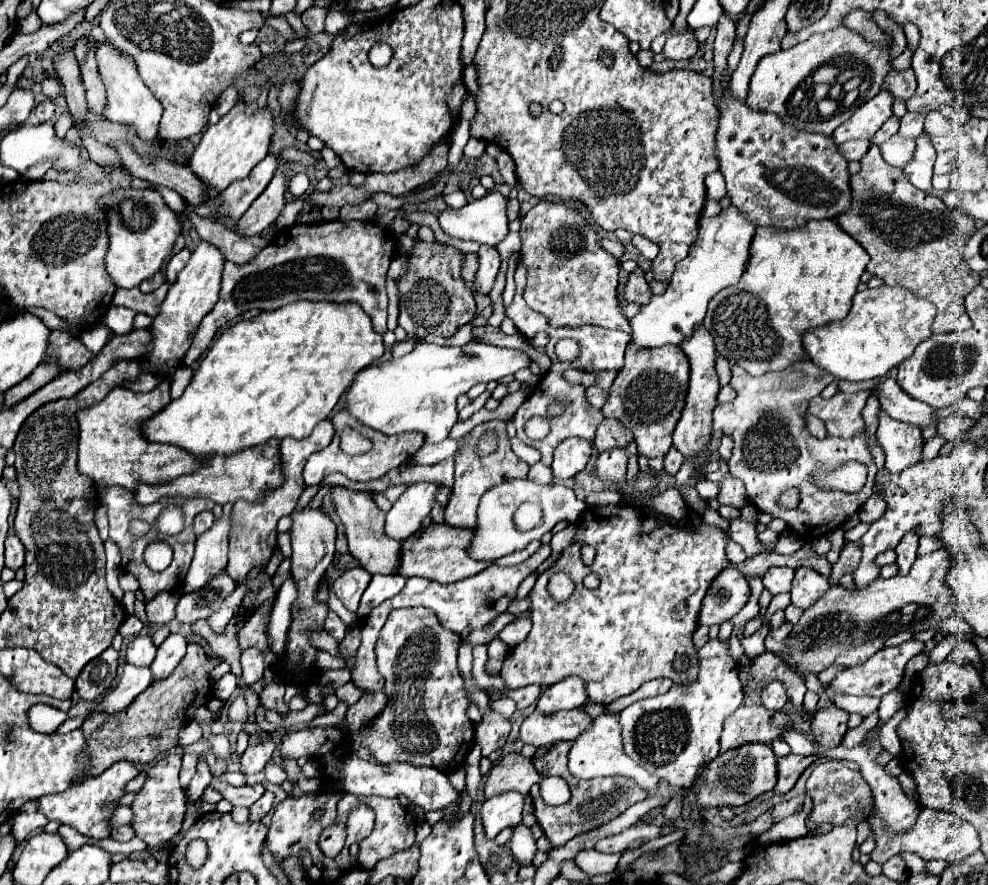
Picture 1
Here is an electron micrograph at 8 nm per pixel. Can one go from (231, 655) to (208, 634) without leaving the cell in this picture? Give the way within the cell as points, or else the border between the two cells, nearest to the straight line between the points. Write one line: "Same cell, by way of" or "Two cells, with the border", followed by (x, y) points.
Same cell, by way of (219, 644)

